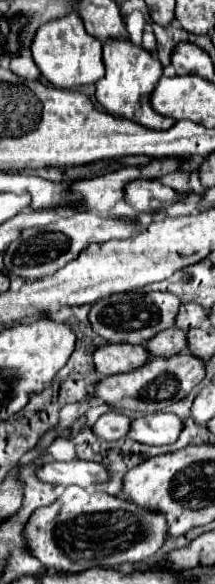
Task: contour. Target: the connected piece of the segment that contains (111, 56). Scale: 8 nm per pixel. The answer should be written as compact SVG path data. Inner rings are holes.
M109 38L103 46L103 62L105 62L105 76L95 84L97 86L95 98L111 116L127 118L151 130L169 130L175 124L173 118L157 114L149 104L149 94L163 76L161 62L153 58L149 50L125 38Z

